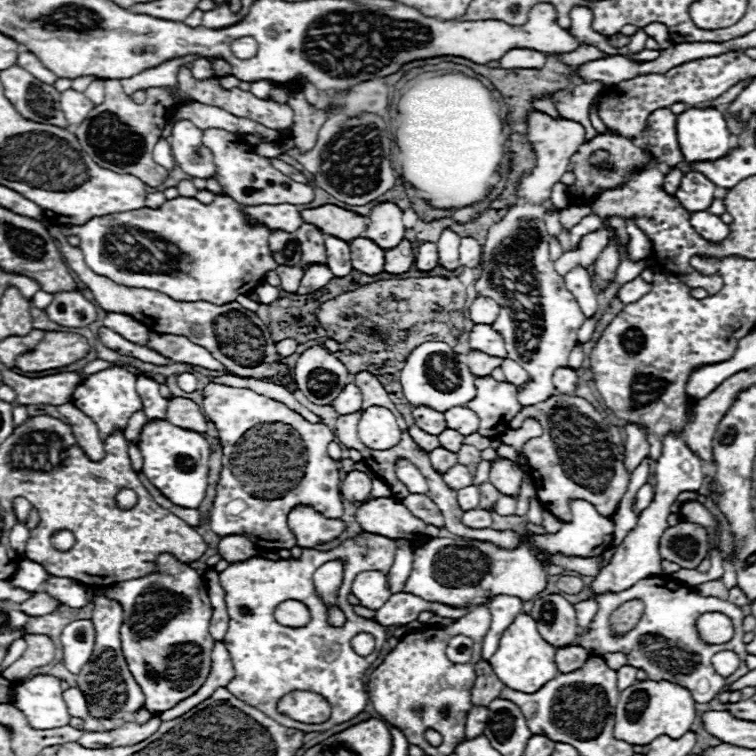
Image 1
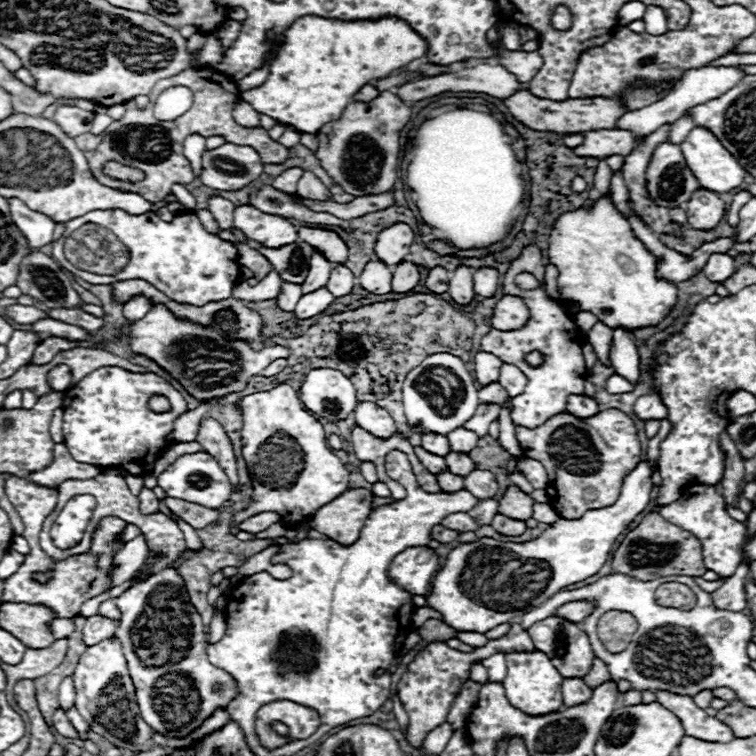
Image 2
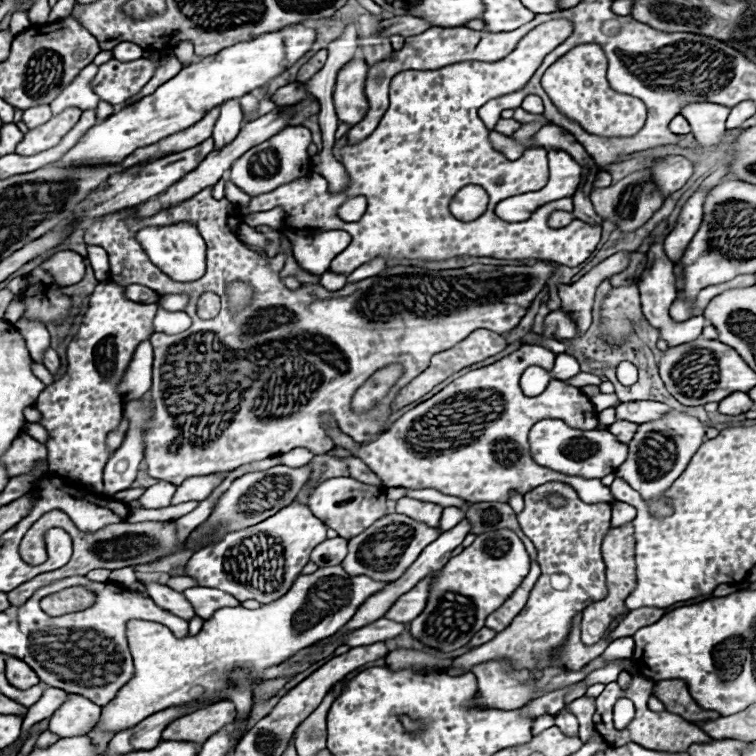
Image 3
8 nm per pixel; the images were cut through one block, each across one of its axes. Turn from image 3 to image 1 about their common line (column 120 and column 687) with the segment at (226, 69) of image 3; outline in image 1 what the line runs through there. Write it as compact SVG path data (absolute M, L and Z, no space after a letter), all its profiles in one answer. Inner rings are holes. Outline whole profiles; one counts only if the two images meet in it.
M690 108L676 116L678 144L686 162L716 160L730 152L730 130L716 108Z

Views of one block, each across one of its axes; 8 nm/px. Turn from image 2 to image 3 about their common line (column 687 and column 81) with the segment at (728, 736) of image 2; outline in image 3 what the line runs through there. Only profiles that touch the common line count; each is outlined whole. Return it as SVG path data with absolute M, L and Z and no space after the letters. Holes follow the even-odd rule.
M72 694L66 702L50 716L50 730L62 738L82 736L90 732L100 716L100 706L90 702L84 696Z

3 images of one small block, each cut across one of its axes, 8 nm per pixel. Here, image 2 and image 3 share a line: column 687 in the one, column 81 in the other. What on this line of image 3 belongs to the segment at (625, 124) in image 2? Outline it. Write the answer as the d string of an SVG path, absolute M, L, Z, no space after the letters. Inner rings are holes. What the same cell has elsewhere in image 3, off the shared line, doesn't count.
M88 64L72 84L68 84L60 94L58 100L54 100L50 104L52 114L56 116L58 112L62 112L62 108L96 108L98 106L98 96L94 96L92 88L90 88L90 80L94 78L94 72L98 72L96 64Z

